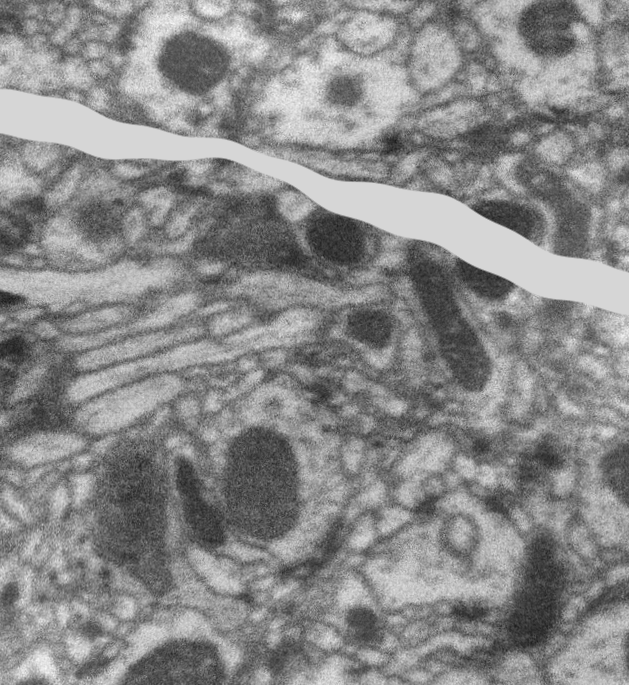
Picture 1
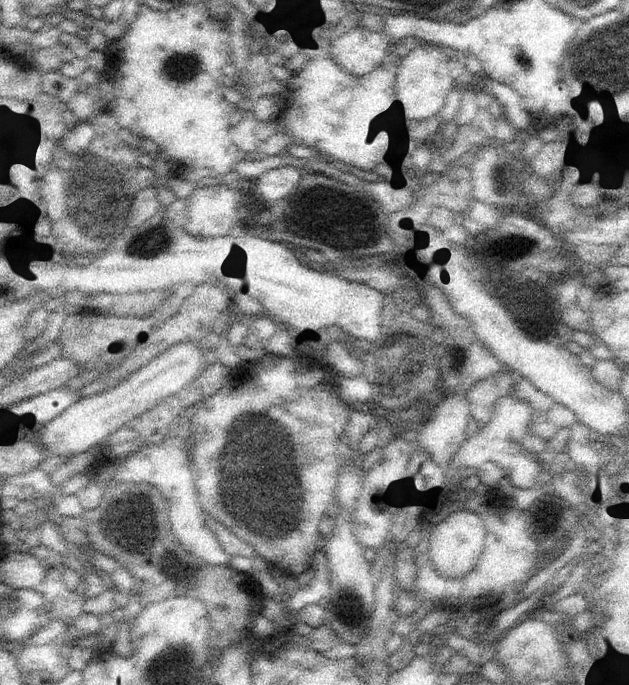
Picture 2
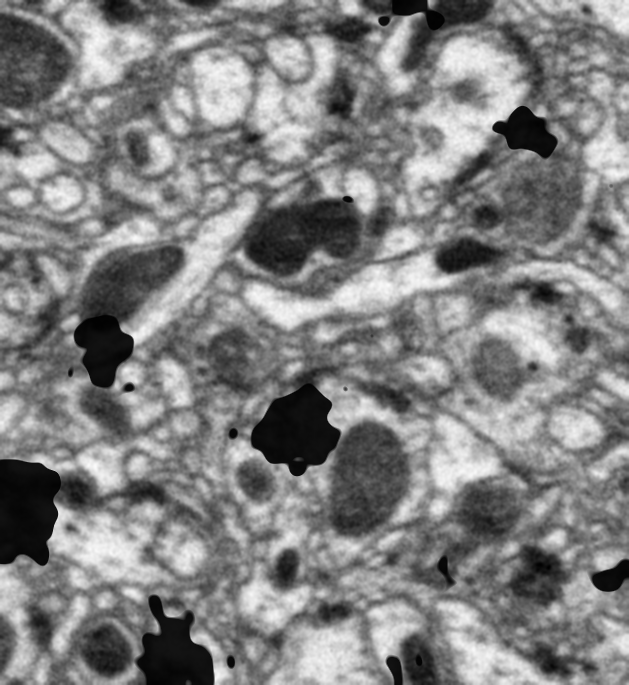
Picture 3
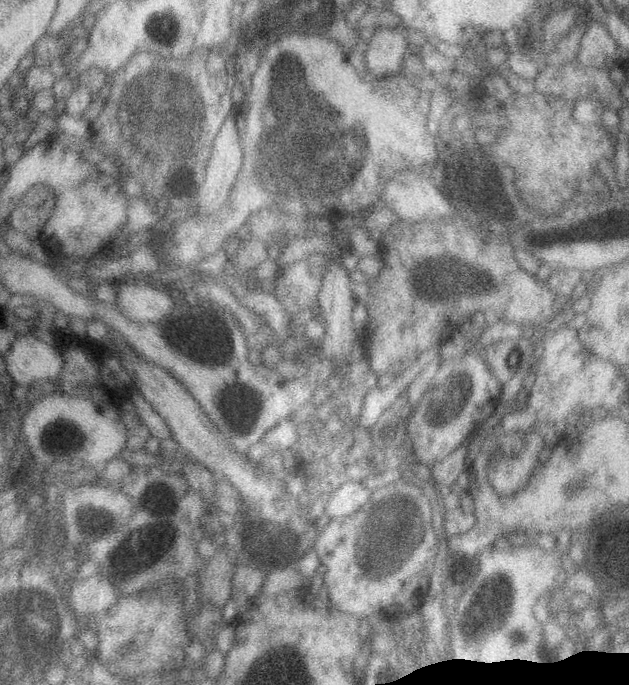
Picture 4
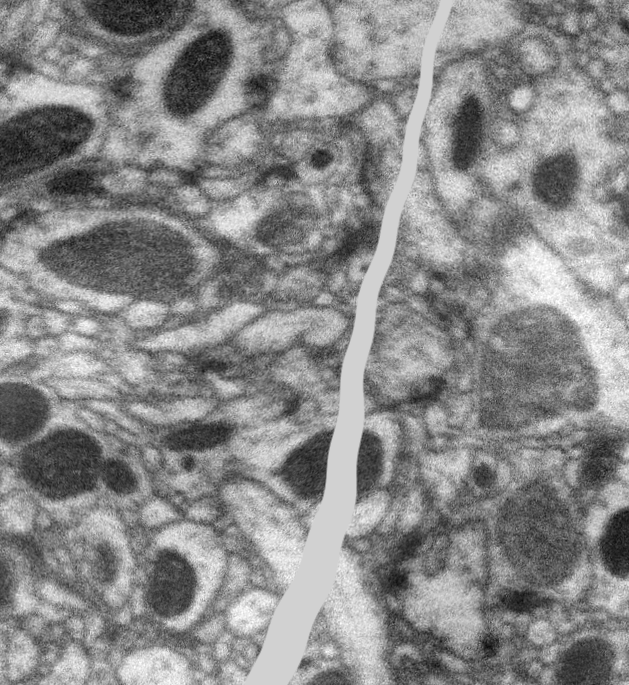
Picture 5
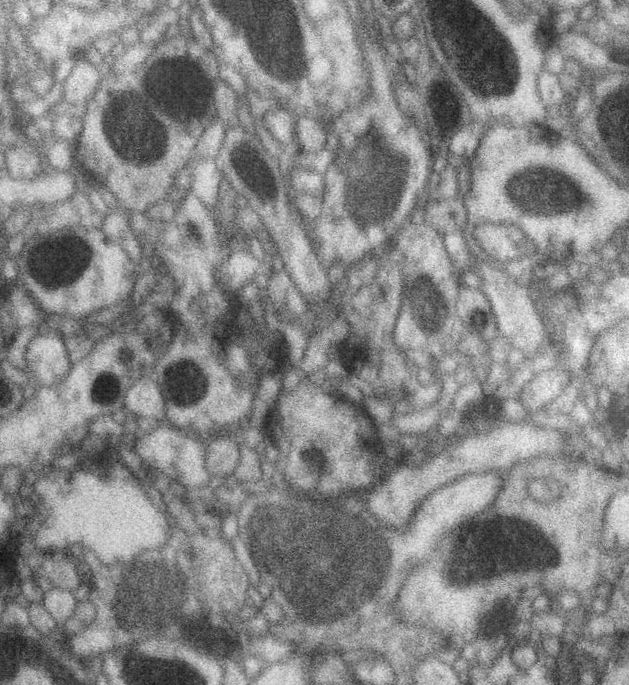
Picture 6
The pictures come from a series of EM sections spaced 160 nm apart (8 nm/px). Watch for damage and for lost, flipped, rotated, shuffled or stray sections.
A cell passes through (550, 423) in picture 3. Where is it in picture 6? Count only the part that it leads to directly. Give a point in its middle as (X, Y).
(438, 681)

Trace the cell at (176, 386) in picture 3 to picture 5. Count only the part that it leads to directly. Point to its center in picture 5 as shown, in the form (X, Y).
(147, 314)

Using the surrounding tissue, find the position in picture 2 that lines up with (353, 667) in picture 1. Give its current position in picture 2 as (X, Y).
(357, 679)

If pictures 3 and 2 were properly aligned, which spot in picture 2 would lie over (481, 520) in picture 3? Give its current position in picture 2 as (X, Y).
(147, 528)

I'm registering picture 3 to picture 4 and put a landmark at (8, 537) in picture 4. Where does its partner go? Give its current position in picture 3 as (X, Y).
(119, 41)

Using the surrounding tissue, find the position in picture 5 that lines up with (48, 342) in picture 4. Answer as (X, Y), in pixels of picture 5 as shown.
(252, 600)

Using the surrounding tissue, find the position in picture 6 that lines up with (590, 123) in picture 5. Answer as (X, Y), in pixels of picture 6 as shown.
(576, 569)

